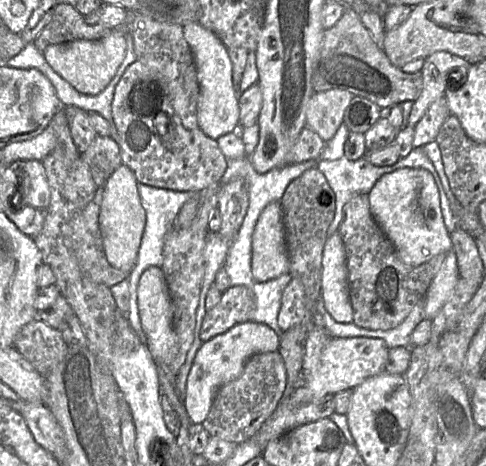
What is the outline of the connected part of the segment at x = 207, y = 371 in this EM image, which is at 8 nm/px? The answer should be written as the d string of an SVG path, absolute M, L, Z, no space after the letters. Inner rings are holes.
M253 321L237 324L228 331L203 342L194 357L186 382L185 406L191 422L202 424L218 389L238 378L251 356L275 352L279 347L278 335L267 325Z

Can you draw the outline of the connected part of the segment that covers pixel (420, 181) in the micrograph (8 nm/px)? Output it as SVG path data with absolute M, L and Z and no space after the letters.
M402 168L382 175L368 194L370 211L401 261L416 267L452 249L442 217L439 192L432 174L422 168Z

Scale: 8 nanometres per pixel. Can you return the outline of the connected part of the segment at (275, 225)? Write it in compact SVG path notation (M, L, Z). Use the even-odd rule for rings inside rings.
M280 201L269 203L257 220L252 239L251 268L253 278L258 282L289 272Z

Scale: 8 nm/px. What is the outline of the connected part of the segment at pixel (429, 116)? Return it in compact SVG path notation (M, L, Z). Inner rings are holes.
M445 95L434 101L415 125L413 148L421 147L436 139L440 127L451 115Z

